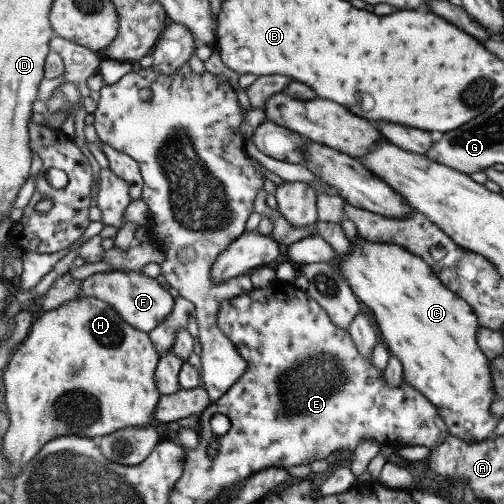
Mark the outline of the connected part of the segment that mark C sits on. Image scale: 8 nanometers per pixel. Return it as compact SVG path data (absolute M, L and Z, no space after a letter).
M357 236L355 241L350 242L352 250L342 254L338 260L336 260L338 270L344 275L344 279L348 281L350 288L354 291L354 294L358 297L369 312L374 316L378 328L380 328L380 334L384 338L384 342L388 347L391 355L398 357L400 364L403 368L403 375L405 382L410 383L412 387L422 392L428 400L439 410L439 415L444 419L448 431L452 436L458 437L460 440L467 442L468 444L479 443L493 436L494 428L498 426L498 422L502 417L494 416L490 412L490 404L492 400L496 400L496 394L494 394L494 383L492 383L492 369L490 369L490 359L480 349L480 345L477 342L478 328L480 328L480 321L478 321L478 315L472 310L472 305L468 304L466 300L459 297L455 292L452 292L449 288L446 288L442 281L439 279L434 270L428 266L428 263L424 262L420 256L404 250L402 246L398 244L390 244L390 242L368 242L364 240L362 236Z

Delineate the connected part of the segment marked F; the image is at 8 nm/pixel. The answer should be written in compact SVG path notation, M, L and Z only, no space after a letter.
M113 270L94 273L82 283L79 298L92 298L92 296L100 297L104 302L112 304L114 308L118 308L118 312L122 314L122 318L128 324L149 333L157 329L160 324L164 324L174 312L174 306L176 306L176 300L169 290L164 288L163 284L160 284L156 278L144 274L143 271Z

